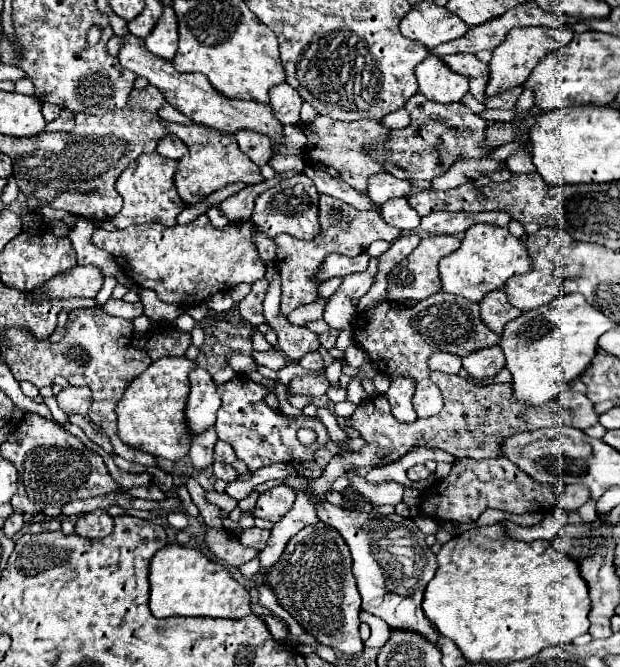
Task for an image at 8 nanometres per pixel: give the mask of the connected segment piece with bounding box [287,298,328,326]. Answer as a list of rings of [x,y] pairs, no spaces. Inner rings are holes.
[[[319,298],[313,303],[301,306],[297,310],[293,310],[287,318],[291,324],[297,324],[297,326],[303,326],[308,322],[321,319],[323,316],[323,310],[328,299]]]

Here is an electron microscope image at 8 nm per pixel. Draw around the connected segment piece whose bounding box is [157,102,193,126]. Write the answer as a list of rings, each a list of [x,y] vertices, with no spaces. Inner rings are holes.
[[[167,102],[157,110],[157,114],[161,116],[161,118],[165,118],[165,120],[169,120],[169,122],[179,122],[179,124],[189,124],[189,126],[193,126],[193,122],[189,122],[183,114],[179,114],[173,106],[169,106]]]

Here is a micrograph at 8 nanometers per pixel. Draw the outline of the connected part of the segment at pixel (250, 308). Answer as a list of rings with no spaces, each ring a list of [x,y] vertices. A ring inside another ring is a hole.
[[[265,278],[257,280],[257,282],[251,284],[251,292],[239,302],[241,318],[247,320],[255,328],[265,322],[265,318],[263,318],[263,298],[265,298],[267,288],[269,288],[269,282]]]

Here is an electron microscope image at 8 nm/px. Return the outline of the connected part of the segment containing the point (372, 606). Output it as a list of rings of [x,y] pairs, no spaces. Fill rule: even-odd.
[[[301,474],[289,476],[285,480],[270,480],[254,488],[259,494],[275,488],[275,486],[289,486],[295,492],[309,494],[309,500],[315,504],[317,518],[335,528],[347,542],[351,556],[353,556],[353,574],[357,580],[357,588],[363,598],[363,610],[383,618],[389,628],[405,628],[423,634],[427,640],[437,644],[437,632],[431,628],[421,602],[427,582],[435,576],[437,560],[431,548],[425,544],[425,534],[419,532],[413,520],[389,514],[389,516],[373,516],[369,512],[349,512],[341,506],[333,506],[309,488],[309,480]]]

